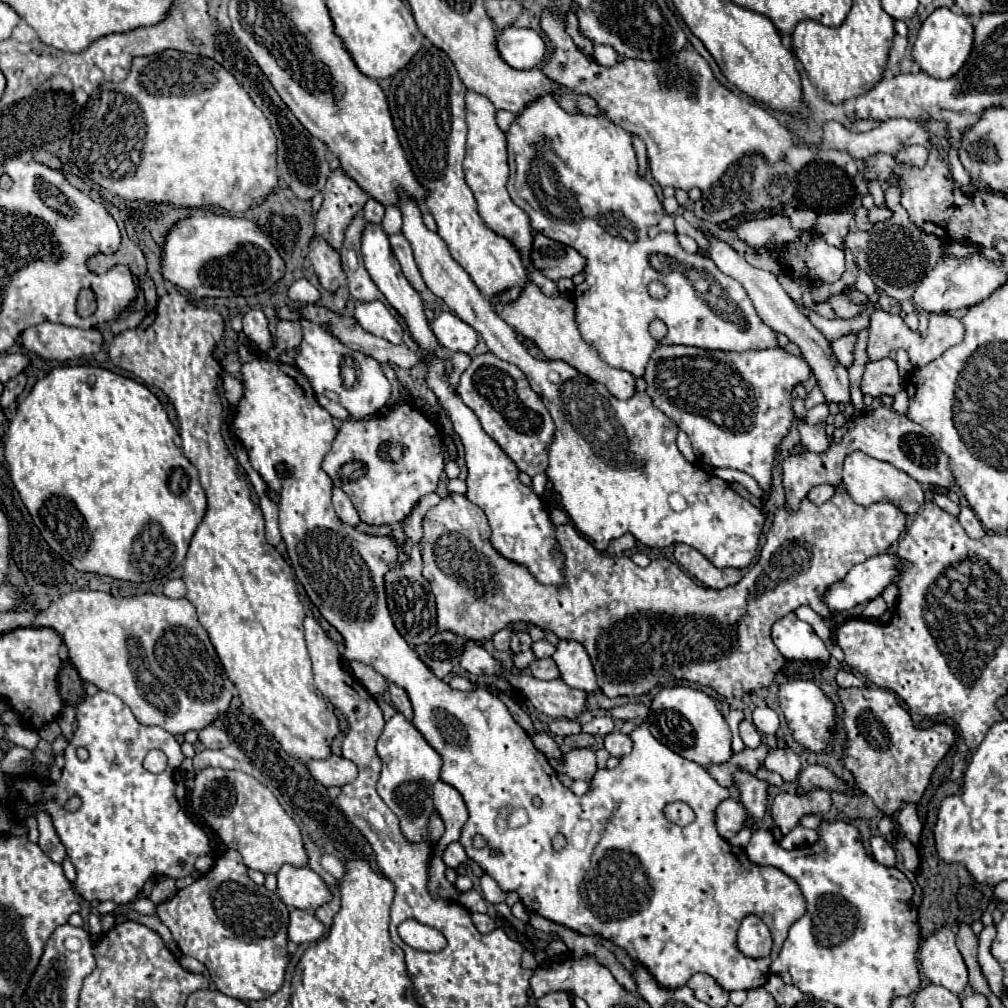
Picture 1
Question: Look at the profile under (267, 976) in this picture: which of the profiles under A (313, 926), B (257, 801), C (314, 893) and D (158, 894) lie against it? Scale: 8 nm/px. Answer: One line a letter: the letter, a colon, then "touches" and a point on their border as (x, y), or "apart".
A: touches (287, 925)
B: touches (239, 854)
C: touches (281, 900)
D: touches (167, 899)

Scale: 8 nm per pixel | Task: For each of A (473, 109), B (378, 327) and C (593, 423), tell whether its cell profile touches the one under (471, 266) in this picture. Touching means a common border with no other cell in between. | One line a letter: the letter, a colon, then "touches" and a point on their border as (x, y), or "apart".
A: touches (471, 188)
B: apart
C: touches (463, 268)

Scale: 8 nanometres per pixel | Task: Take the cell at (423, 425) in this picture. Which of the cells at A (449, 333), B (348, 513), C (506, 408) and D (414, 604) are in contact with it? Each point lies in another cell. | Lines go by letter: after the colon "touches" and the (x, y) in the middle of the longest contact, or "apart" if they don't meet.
A: apart
B: touches (350, 499)
C: apart
D: touches (416, 504)

